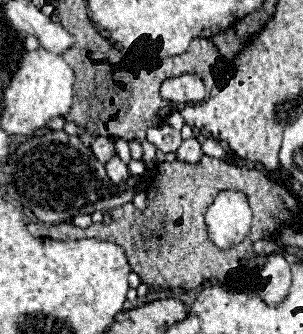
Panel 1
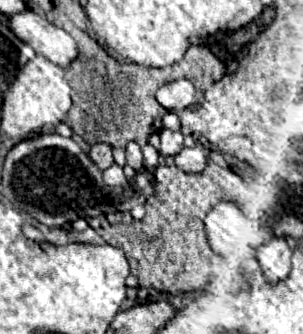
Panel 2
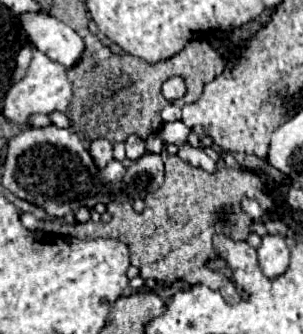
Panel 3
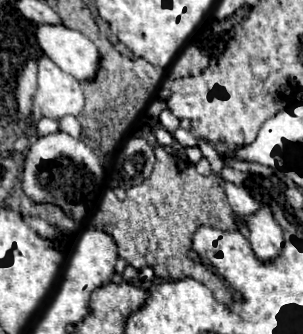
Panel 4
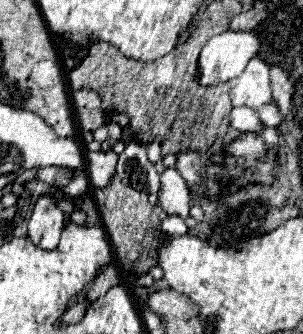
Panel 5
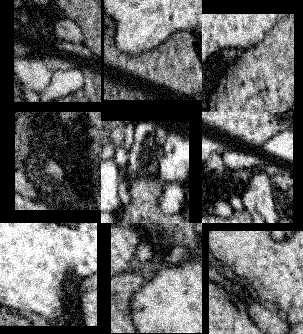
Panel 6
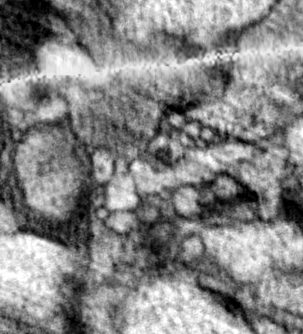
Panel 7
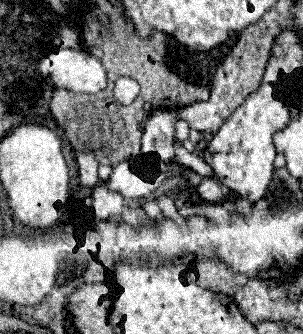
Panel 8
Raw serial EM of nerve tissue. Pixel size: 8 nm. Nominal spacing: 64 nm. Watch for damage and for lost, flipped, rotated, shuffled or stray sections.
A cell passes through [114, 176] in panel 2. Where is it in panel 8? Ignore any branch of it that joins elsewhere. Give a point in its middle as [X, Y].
[107, 205]

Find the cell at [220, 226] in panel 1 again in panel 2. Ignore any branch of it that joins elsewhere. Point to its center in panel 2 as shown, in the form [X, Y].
[223, 223]

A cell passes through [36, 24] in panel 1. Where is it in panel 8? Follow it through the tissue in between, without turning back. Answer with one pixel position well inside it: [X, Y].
[73, 70]

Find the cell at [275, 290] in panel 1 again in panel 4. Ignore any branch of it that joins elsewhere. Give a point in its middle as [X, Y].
[267, 240]

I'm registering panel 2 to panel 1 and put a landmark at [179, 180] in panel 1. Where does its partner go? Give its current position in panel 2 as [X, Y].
[177, 186]

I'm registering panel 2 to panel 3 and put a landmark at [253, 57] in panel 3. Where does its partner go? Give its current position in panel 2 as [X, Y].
[252, 63]

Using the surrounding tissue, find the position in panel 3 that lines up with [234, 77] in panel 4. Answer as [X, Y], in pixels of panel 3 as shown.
[247, 84]

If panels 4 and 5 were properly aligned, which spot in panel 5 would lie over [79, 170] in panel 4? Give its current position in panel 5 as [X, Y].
[224, 165]

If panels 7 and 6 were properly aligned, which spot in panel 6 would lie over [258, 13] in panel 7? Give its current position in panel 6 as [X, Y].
[252, 37]

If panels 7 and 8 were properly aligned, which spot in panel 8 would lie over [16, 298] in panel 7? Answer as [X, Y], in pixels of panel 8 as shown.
[16, 297]

